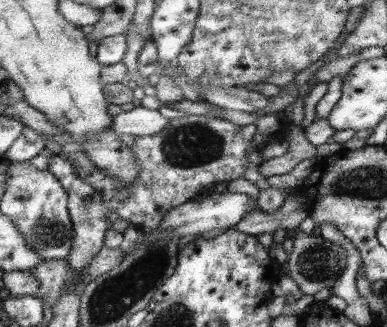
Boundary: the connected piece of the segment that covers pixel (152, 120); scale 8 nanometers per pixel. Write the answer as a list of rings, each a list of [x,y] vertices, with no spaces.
[[[126,107],[123,113],[113,117],[113,132],[136,137],[161,133],[171,120],[165,119],[158,110],[142,107]]]

